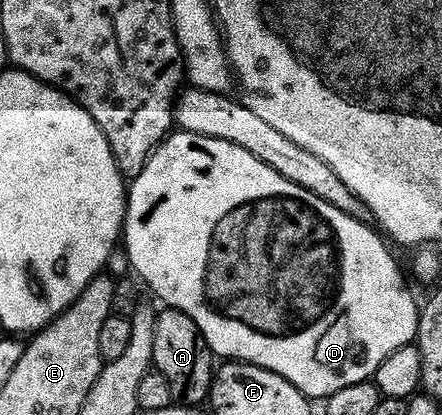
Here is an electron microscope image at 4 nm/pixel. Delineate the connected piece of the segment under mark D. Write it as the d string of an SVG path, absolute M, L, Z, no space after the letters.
M174 131L158 144L154 154L129 182L126 219L120 237L124 245L126 241L126 257L135 269L133 272L141 278L144 285L146 280L147 287L162 300L163 306L184 311L184 315L193 319L196 327L200 327L211 354L230 361L259 365L260 368L266 368L290 380L303 396L309 399L325 399L332 391L348 387L348 383L360 383L373 378L376 367L380 367L384 358L392 355L392 351L411 344L418 335L419 302L414 302L414 297L410 294L393 255L390 254L391 246L377 228L374 230L369 229L370 227L369 224L357 221L352 215L340 211L340 207L324 203L324 199L312 195L312 191L304 191L304 187L288 183L288 179L272 171L268 163L260 163L260 159L256 159L252 151L244 151L244 147L228 143L228 139L212 139L208 135Z

